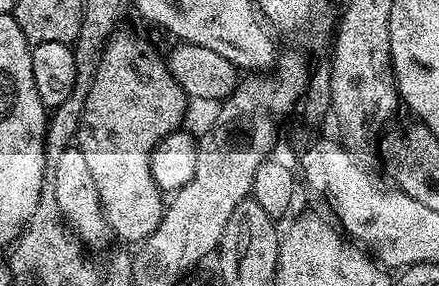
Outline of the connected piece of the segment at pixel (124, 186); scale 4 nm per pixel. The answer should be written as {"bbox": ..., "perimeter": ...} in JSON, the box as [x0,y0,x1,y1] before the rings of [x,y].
{"bbox":[76,28,186,244],"perimeter":[[[126,28],[111,36],[98,61],[94,83],[90,86],[88,100],[84,104],[82,119],[78,125],[76,145],[84,152],[86,163],[96,180],[100,192],[100,204],[108,220],[113,237],[140,244],[160,224],[164,213],[164,194],[150,175],[150,154],[173,130],[179,129],[186,118],[186,93],[176,84],[172,72],[166,66],[165,57],[146,38],[133,34]]]}

